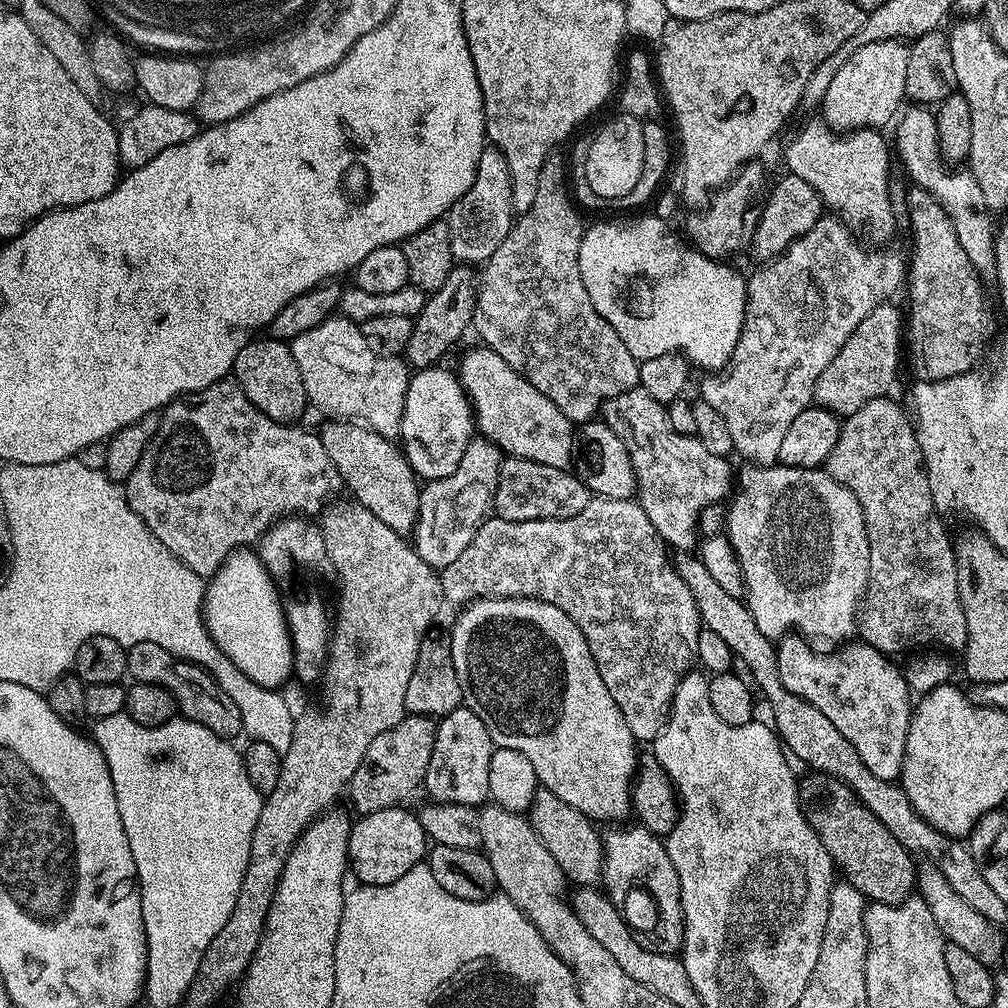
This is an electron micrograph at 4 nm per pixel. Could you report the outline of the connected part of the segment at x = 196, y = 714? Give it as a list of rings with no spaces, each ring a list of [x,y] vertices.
[[[138,642],[127,648],[127,675],[138,684],[157,684],[166,686],[170,694],[174,694],[179,715],[185,720],[193,720],[206,730],[214,730],[214,734],[225,738],[239,737],[242,732],[242,714],[238,714],[238,706],[234,706],[234,698],[218,686],[218,682],[204,669],[190,660],[180,660],[170,650],[158,646],[158,642]]]

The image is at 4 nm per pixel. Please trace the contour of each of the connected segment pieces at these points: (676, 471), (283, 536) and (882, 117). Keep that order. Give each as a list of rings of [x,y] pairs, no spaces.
[[[639,386],[605,400],[602,405],[602,419],[618,434],[618,438],[622,439],[627,448],[635,472],[637,503],[646,511],[647,518],[658,530],[659,536],[676,552],[692,552],[700,542],[697,530],[699,514],[706,506],[721,503],[724,497],[720,496],[727,497],[733,491],[734,468],[732,472],[728,464],[730,462],[723,456],[711,454],[695,435],[676,432],[670,424],[667,407],[650,398],[650,394],[646,394]]]
[[[303,515],[285,516],[276,521],[258,542],[260,561],[266,566],[270,578],[276,583],[280,594],[280,605],[284,607],[284,617],[288,623],[288,633],[292,639],[292,670],[295,679],[304,684],[312,684],[321,679],[324,665],[328,663],[328,645],[330,643],[330,608],[324,605],[324,596],[320,587],[333,575],[330,554],[326,554],[326,542],[320,533],[319,523],[310,521]]]
[[[898,40],[870,42],[856,48],[854,54],[842,62],[838,74],[834,74],[834,79],[830,81],[830,90],[826,90],[822,105],[824,122],[837,132],[853,132],[855,128],[879,129],[884,126],[880,124],[891,125],[906,100],[908,50],[909,45]]]

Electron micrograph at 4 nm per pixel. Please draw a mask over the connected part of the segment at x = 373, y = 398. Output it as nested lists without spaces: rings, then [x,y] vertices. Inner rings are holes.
[[[336,314],[322,326],[314,326],[314,330],[306,330],[306,334],[298,334],[298,338],[290,341],[294,354],[294,362],[298,362],[298,370],[302,370],[302,386],[306,386],[309,405],[320,412],[325,412],[325,417],[337,420],[350,420],[354,424],[365,424],[382,434],[387,440],[396,440],[400,435],[402,422],[402,406],[408,385],[410,368],[400,356],[379,356],[360,335],[360,330],[355,320],[345,320]]]

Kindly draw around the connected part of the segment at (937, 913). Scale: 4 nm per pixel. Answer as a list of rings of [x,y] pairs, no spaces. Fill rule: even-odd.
[[[924,862],[919,865],[916,882],[918,895],[926,902],[930,914],[934,914],[934,922],[938,922],[938,930],[946,937],[947,943],[962,946],[966,954],[970,954],[979,960],[993,962],[1004,952],[1004,936],[999,932],[993,921],[987,920],[970,902],[954,894],[950,882],[942,874],[942,870],[931,862]]]

